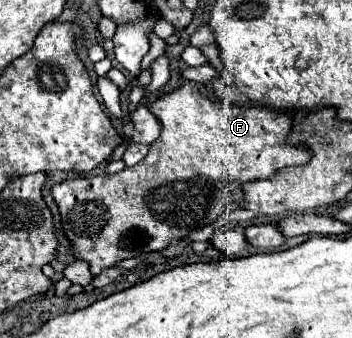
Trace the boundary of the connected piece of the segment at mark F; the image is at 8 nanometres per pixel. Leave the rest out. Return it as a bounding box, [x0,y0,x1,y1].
[52,82,310,276]

